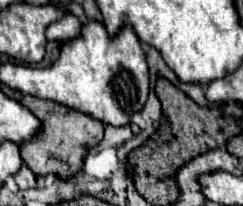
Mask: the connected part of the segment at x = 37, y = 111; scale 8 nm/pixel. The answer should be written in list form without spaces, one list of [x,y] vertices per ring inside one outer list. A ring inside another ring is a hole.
[[[21,95],[19,103],[25,105],[39,121],[41,129],[37,135],[31,137],[31,141],[25,141],[19,145],[23,161],[29,165],[29,169],[37,175],[47,175],[47,173],[57,173],[61,177],[73,177],[77,171],[81,171],[83,157],[87,149],[97,145],[103,137],[103,123],[93,119],[87,113],[75,111],[71,107],[65,107],[55,101],[39,99],[33,95]]]

